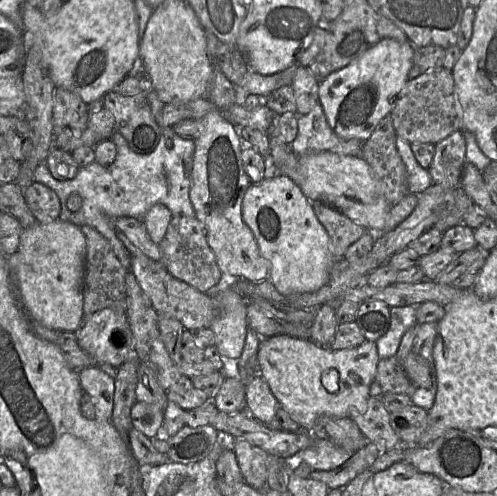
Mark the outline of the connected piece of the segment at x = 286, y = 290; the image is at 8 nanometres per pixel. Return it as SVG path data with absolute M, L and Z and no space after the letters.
M279 175L252 184L243 199L242 217L252 230L262 256L270 262L270 280L280 294L290 296L314 292L328 282L332 265L336 260L330 249L329 235L317 218L313 203L289 177Z

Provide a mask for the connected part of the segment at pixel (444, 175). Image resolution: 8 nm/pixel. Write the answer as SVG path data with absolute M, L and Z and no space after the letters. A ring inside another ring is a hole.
M458 130L435 144L433 161L428 168L433 185L444 189L460 186L460 176L466 163L464 131Z

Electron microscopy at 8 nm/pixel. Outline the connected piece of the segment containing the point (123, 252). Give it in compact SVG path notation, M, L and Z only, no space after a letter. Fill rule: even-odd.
M172 127L161 128L161 138L156 148L148 154L134 152L124 136L115 131L111 139L116 145L117 154L112 164L102 166L98 162L80 167L78 173L72 179L58 180L50 172L46 163L40 164L34 172L34 180L43 183L53 189L61 202L59 219L72 222L78 226L89 225L97 229L111 244L116 256L126 270L131 270L131 254L123 242L119 240L113 230L113 220L120 216L130 216L142 219L147 211L157 203L169 208L173 216L196 217L193 204L190 200L190 188L192 182L193 159L195 153L195 140L182 138L177 135ZM73 194L82 197L82 206L77 211L71 211L66 206L67 198Z

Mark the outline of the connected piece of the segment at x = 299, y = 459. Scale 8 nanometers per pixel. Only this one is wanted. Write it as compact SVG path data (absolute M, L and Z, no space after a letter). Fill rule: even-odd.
M299 429L299 432L306 432L313 438L313 443L305 450L286 458L287 466L290 470L302 463L307 463L312 471L330 471L343 465L352 454L336 446L328 439L319 439L312 435L312 431Z

